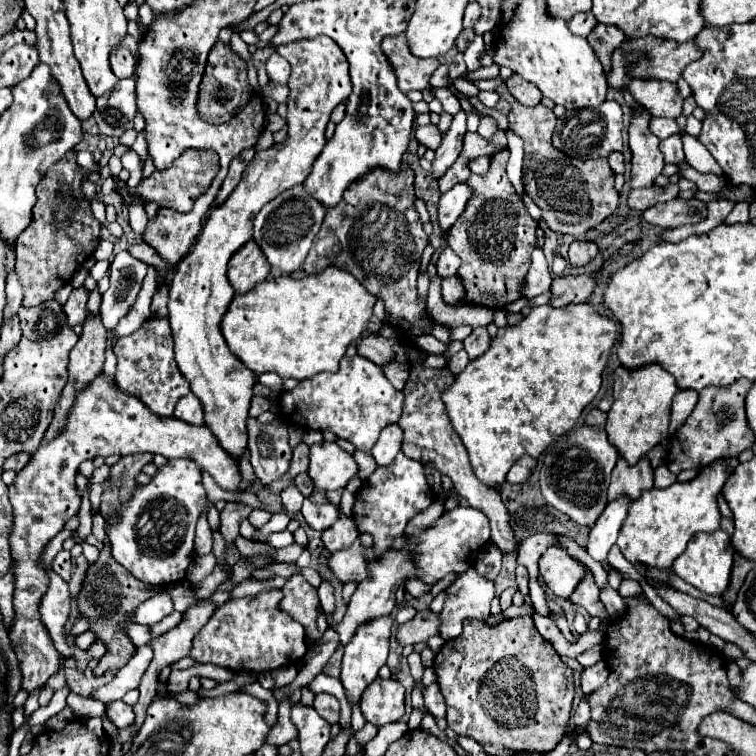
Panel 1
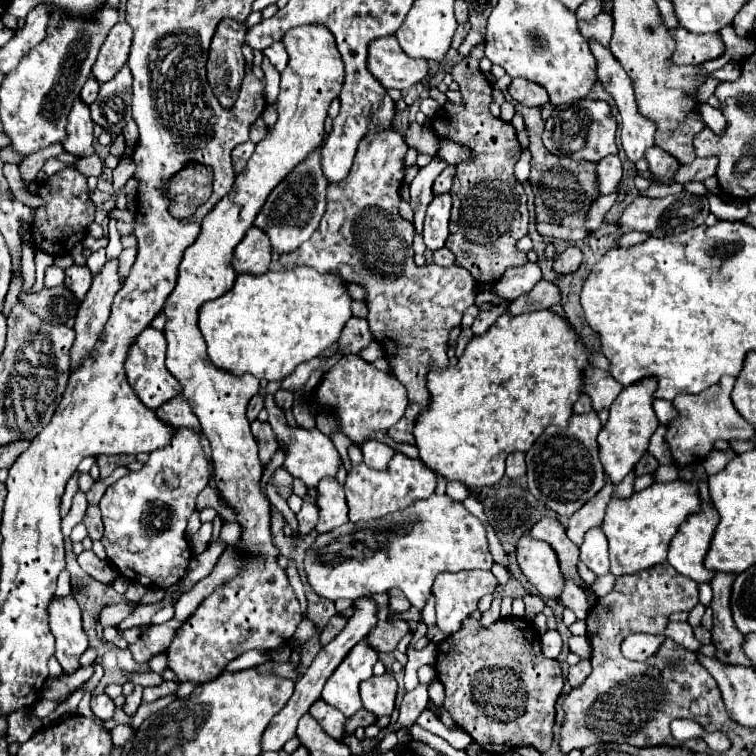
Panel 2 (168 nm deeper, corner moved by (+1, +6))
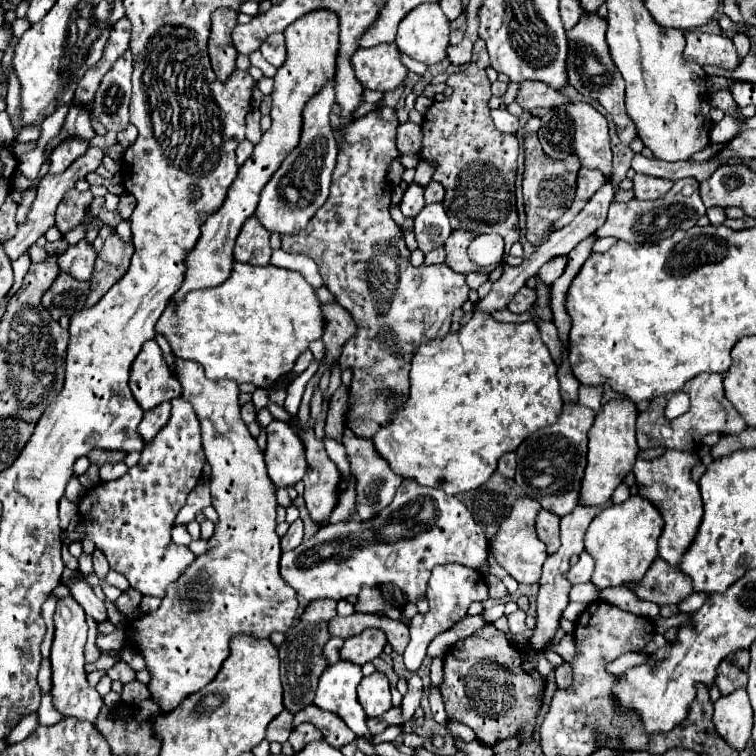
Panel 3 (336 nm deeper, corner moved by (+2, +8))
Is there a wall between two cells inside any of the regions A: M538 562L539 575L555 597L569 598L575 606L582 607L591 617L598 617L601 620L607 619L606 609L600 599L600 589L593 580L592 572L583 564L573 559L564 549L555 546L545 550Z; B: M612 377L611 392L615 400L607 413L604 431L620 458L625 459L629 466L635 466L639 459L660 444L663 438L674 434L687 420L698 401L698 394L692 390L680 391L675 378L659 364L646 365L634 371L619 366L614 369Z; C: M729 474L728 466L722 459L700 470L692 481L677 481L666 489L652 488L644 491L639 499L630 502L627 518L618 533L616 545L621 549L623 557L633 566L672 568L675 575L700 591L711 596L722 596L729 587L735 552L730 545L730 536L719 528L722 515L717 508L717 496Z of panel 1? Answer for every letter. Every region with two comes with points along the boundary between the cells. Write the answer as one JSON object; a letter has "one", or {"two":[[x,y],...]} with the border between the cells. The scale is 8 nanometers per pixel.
{"A":{"two":[[584,567],[581,579],[569,597]]},"B":{"two":[[679,390],[671,399],[668,422],[670,434]]},"C":{"two":[[719,528],[711,532],[697,532],[686,543],[684,550],[672,562],[672,567]]}}

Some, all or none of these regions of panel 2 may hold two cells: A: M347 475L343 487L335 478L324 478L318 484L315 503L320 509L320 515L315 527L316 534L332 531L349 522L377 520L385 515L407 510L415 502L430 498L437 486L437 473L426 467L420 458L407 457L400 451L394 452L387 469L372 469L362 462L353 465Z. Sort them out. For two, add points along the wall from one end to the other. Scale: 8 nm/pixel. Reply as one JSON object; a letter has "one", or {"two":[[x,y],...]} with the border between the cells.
{"A":{"two":[[343,487],[347,504],[350,521]]}}

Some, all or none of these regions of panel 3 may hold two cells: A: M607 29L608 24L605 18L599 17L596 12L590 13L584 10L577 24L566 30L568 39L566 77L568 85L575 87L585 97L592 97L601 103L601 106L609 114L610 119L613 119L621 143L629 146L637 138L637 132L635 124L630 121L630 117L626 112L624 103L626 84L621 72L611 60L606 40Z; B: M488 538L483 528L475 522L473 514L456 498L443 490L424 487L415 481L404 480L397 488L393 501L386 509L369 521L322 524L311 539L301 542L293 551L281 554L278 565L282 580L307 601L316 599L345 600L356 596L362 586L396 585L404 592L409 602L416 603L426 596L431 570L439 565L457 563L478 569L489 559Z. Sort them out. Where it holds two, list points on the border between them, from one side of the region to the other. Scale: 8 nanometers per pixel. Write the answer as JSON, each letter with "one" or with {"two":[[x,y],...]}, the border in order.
{"A":"one","B":"one"}

